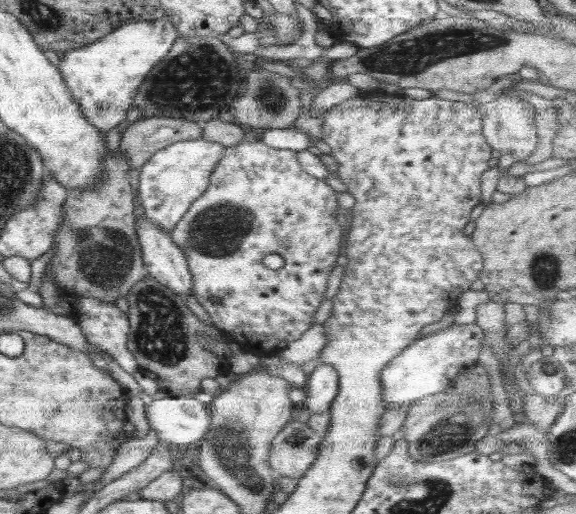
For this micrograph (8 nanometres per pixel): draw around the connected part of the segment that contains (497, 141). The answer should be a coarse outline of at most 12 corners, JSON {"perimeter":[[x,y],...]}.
{"perimeter":[[524,95],[477,105],[487,144],[522,163],[539,141]]}

